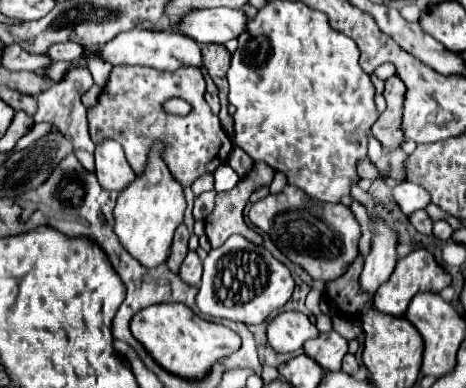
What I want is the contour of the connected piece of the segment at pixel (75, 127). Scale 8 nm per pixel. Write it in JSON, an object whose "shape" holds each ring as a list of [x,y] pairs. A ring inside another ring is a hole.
{"shape":[[[72,67],[70,71],[66,71],[64,79],[56,85],[52,85],[48,91],[40,93],[38,95],[38,113],[34,115],[34,121],[36,123],[42,123],[42,121],[50,121],[58,127],[58,131],[72,141],[74,145],[74,155],[78,157],[80,165],[94,173],[94,143],[88,135],[88,121],[86,121],[86,107],[82,105],[80,97],[94,85],[92,81],[92,75],[86,67]]]}

